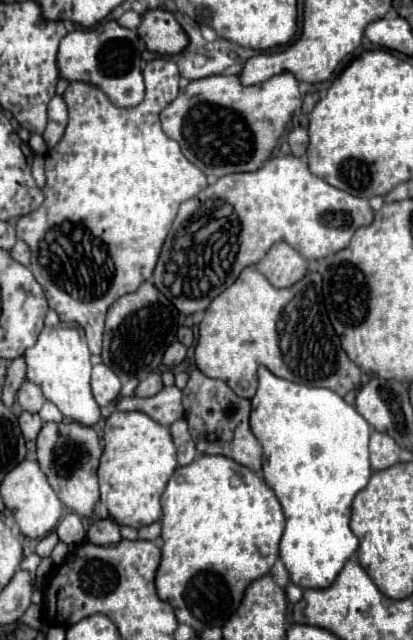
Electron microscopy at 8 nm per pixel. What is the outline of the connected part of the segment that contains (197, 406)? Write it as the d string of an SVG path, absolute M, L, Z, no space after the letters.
M194 369L190 373L188 385L184 387L182 403L186 409L186 421L192 441L202 455L224 455L252 469L254 473L262 471L262 447L248 425L250 399L238 397L224 381L210 379L202 371Z

